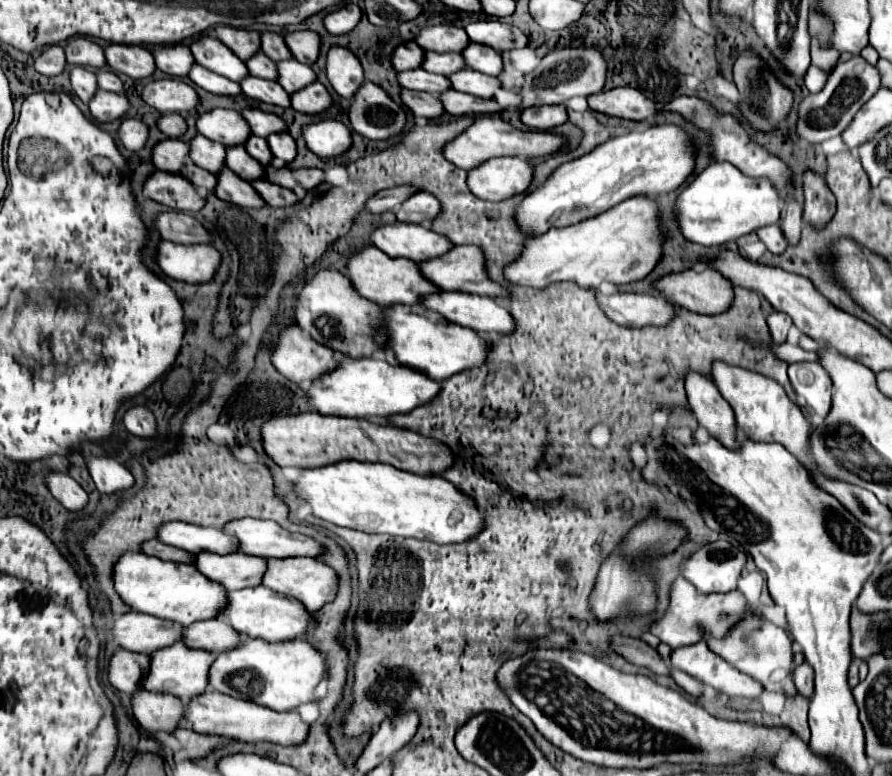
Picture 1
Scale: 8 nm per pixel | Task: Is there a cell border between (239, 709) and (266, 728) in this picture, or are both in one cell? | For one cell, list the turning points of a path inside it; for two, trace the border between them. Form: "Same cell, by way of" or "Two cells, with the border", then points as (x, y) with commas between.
Same cell, by way of (253, 717)

